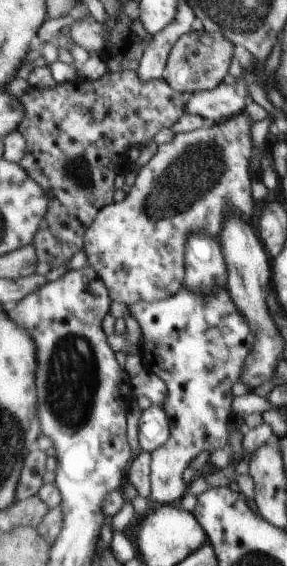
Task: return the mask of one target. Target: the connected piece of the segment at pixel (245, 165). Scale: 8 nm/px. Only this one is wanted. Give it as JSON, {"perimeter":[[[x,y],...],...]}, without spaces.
{"perimeter":[[[244,110],[238,115],[222,120],[220,123],[209,123],[195,131],[175,134],[170,142],[158,145],[156,154],[139,170],[136,180],[124,200],[121,202],[114,202],[100,209],[100,212],[98,212],[96,218],[92,221],[92,224],[85,232],[83,250],[87,254],[89,264],[94,267],[98,276],[107,286],[112,301],[125,302],[127,305],[132,305],[138,301],[151,303],[174,296],[181,289],[183,284],[185,277],[185,246],[188,237],[192,233],[204,233],[205,235],[210,235],[218,240],[220,231],[223,227],[225,215],[227,214],[227,211],[230,210],[236,210],[240,216],[244,216],[244,220],[250,222],[250,218],[252,218],[252,214],[254,214],[252,176],[250,176],[250,162],[252,162],[252,140],[250,140],[250,128],[252,128],[253,124],[254,121],[252,121],[248,113]]]}

